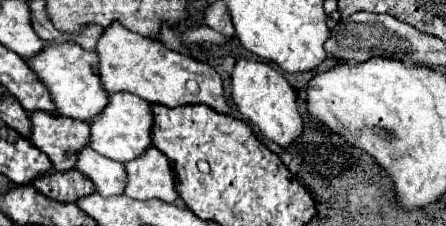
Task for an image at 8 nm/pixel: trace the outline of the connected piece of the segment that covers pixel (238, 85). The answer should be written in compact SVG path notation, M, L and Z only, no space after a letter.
M241 58L235 64L233 76L231 76L231 100L235 102L237 110L259 128L261 136L275 142L281 148L291 146L303 132L303 118L297 112L297 98L289 82L283 78L281 72L273 70L269 64L253 62Z

